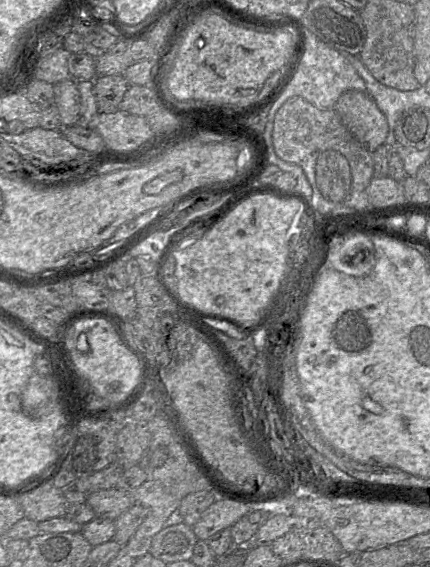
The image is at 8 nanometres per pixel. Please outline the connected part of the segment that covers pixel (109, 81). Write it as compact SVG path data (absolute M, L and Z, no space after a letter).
M123 74L99 75L94 79L94 95L99 113L113 113L129 88Z

